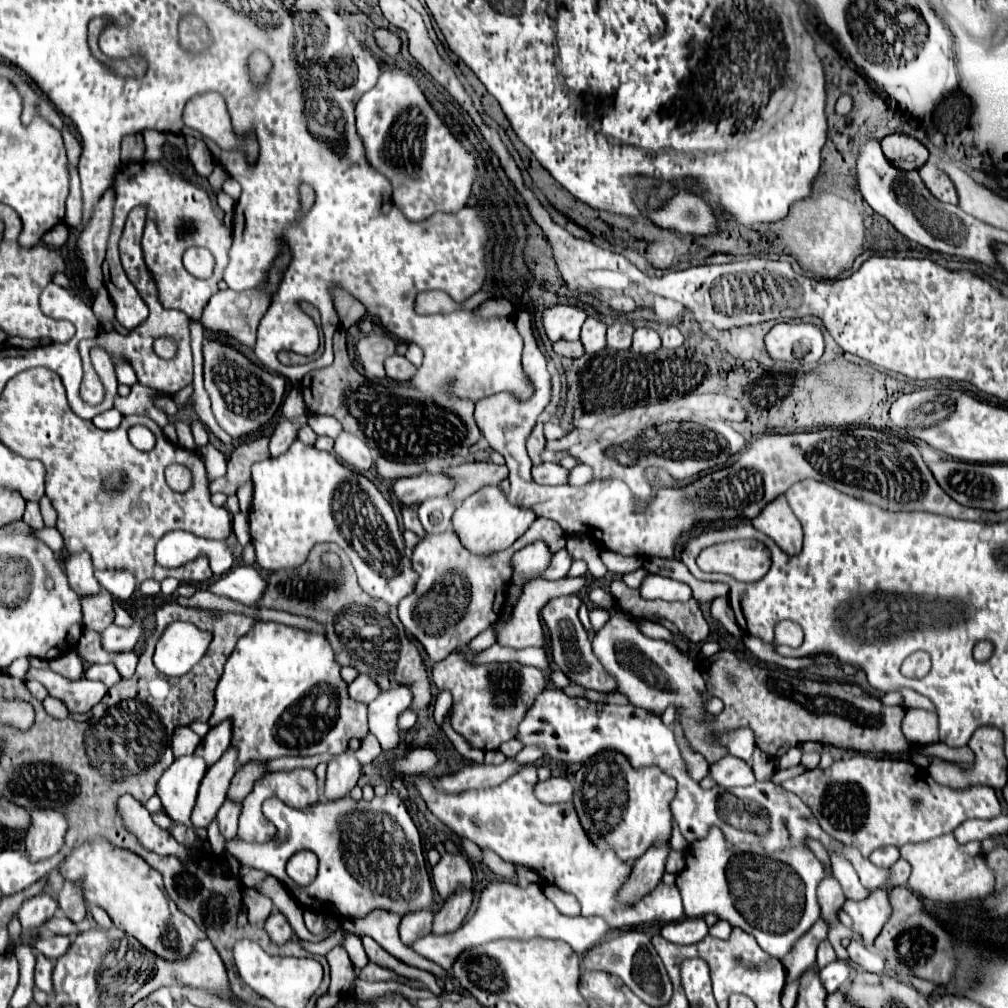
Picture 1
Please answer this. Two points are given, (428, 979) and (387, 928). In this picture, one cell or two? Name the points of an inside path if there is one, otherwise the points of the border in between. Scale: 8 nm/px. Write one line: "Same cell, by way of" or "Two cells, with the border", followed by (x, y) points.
Two cells, with the border (361, 937), (370, 936), (392, 956), (399, 958), (410, 966), (431, 972), (439, 979)

